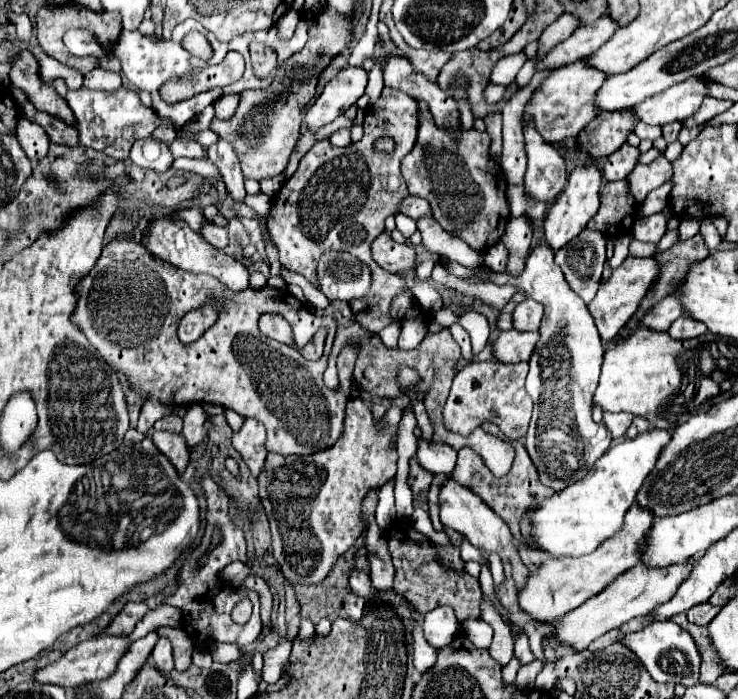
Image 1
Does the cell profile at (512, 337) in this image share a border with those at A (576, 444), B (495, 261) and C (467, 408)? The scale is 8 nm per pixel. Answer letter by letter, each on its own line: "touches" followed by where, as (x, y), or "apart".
A: touches (534, 346)
B: apart
C: touches (510, 362)

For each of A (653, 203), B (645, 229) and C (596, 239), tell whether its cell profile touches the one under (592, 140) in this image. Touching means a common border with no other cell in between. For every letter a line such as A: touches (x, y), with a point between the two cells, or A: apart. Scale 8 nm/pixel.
A: apart
B: apart
C: apart

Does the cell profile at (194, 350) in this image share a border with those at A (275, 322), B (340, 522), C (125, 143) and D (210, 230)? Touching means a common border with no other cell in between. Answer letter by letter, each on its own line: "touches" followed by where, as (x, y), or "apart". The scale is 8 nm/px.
A: touches (274, 338)
B: touches (318, 450)
C: apart
D: apart

